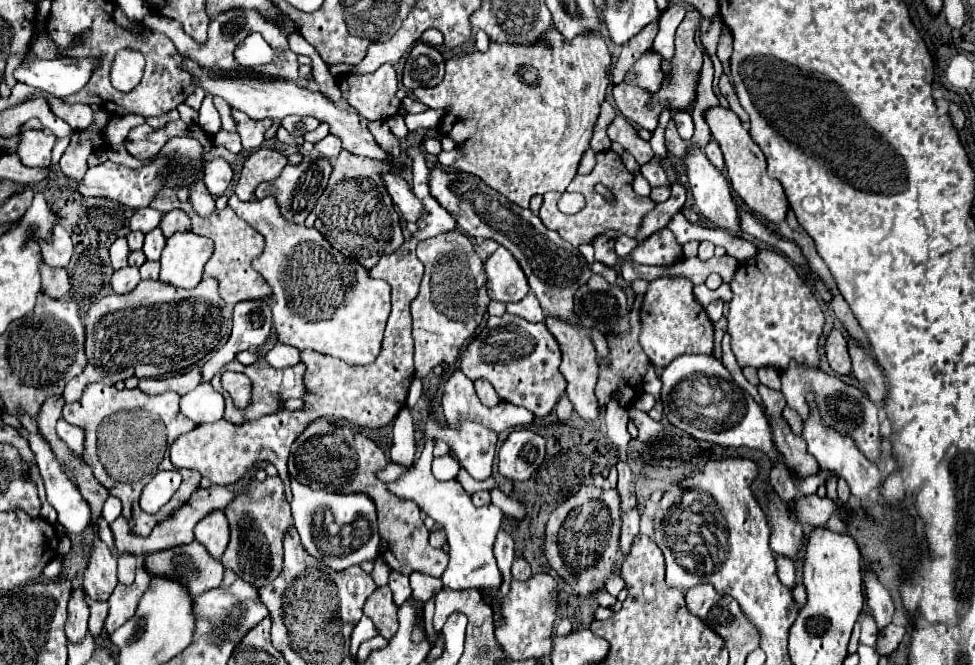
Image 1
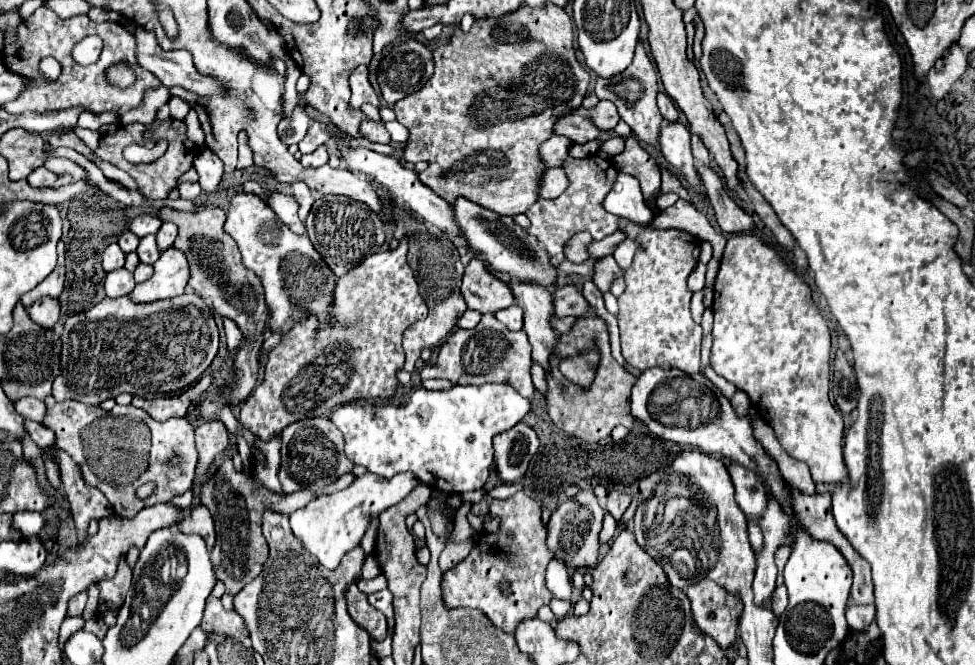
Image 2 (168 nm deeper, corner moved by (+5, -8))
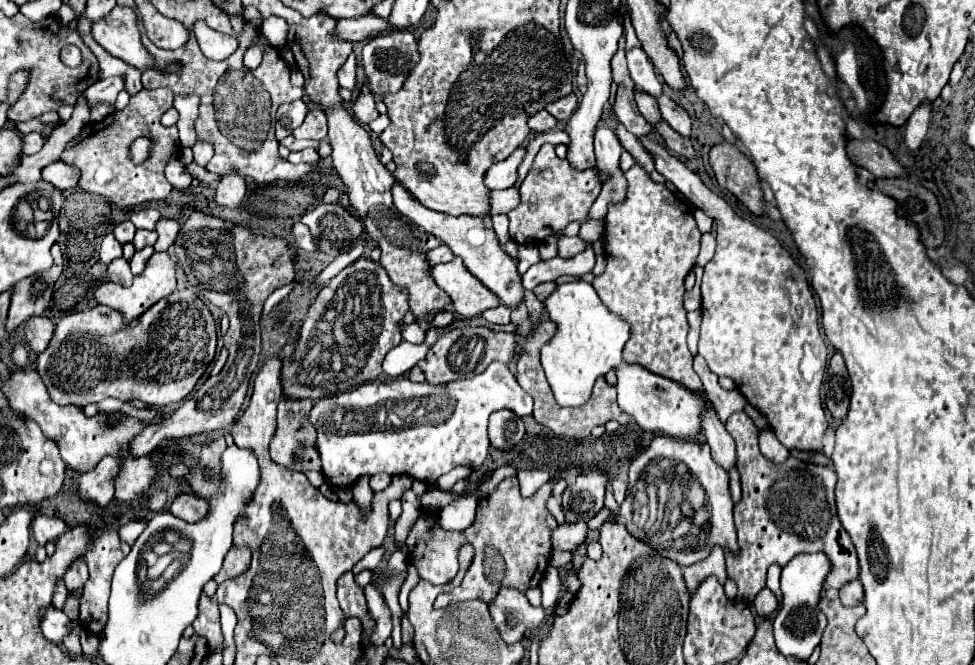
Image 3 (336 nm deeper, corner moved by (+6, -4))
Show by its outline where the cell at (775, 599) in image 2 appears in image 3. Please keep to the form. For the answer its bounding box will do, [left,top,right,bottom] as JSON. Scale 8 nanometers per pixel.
[754,587,778,617]

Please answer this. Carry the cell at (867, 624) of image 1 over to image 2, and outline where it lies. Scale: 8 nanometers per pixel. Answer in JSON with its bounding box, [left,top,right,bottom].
[845,605,875,631]

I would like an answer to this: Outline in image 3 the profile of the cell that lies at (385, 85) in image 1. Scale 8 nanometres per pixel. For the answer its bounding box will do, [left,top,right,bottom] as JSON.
[338,55,358,91]

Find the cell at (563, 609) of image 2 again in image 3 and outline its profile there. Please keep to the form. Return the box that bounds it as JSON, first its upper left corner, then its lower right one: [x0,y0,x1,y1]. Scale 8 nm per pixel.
[540,565,562,613]

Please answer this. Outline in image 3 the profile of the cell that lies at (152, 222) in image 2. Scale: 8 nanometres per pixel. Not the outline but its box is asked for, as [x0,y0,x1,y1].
[130,207,160,231]

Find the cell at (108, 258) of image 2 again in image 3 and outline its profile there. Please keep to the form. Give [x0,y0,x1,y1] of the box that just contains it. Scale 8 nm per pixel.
[100,233,122,265]

